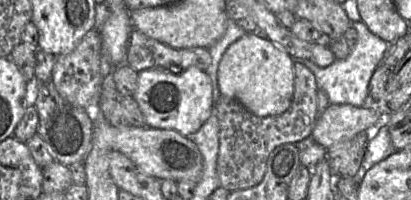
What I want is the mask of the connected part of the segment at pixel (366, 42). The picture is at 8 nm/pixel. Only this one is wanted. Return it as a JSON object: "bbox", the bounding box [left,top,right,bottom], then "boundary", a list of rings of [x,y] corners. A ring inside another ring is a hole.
{"bbox":[294,21,390,107],"boundary":[[[362,21],[353,22],[352,25],[356,29],[358,37],[355,45],[352,47],[350,55],[346,59],[334,60],[331,65],[324,68],[319,67],[308,59],[294,59],[294,61],[301,61],[311,70],[315,76],[318,89],[322,89],[326,92],[330,104],[350,104],[356,107],[362,107],[365,103],[367,103],[370,79],[375,69],[381,64],[390,43],[373,34]]]}

